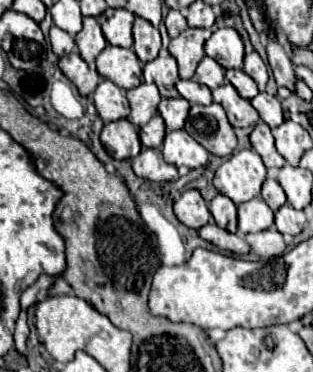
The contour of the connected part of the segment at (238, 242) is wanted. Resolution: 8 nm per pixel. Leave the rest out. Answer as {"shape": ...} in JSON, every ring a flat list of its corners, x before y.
{"shape":[[208,223,204,225,198,235,210,243,214,243,218,249,224,249,224,251,232,251,232,253,248,253,250,247,248,243,244,241,244,237,238,237,236,233,230,233,222,227,218,227,216,223]]}

